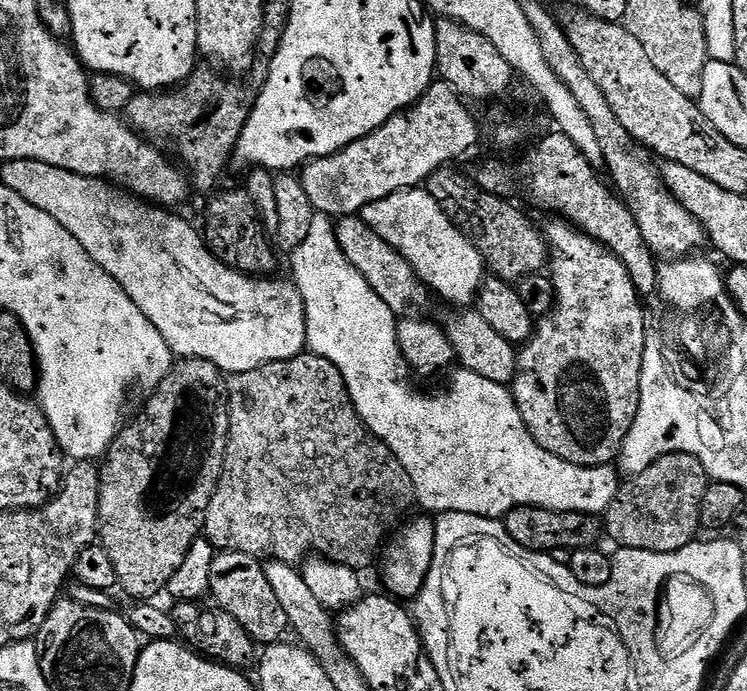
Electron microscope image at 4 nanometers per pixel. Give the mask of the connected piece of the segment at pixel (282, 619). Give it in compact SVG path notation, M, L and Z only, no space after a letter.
M217 551L214 563L210 566L210 596L211 599L216 599L213 601L218 607L226 610L226 614L232 615L246 629L246 634L250 634L250 638L255 640L257 645L267 646L285 639L284 632L289 631L286 610L282 610L282 605L278 603L274 589L270 587L270 582L266 582L264 564L257 557L241 552Z

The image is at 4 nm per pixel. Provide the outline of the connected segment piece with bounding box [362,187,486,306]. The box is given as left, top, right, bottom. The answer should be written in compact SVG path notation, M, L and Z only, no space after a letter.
M423 187L407 188L390 194L378 202L370 202L363 210L363 218L418 274L429 293L441 296L448 304L468 306L475 301L480 285L486 279L486 265L475 244L434 202Z

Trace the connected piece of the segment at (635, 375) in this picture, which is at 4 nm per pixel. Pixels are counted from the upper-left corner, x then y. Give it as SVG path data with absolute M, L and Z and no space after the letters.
M556 218L553 221L553 224L546 228L546 239L551 256L550 279L552 288L556 291L554 310L535 325L532 335L519 349L516 377L512 379L510 391L512 397L516 400L516 405L526 422L526 426L530 430L530 434L534 438L534 442L538 442L538 446L542 446L542 450L550 450L550 454L554 454L566 462L574 462L578 466L597 468L603 464L612 464L619 457L622 446L626 442L626 434L630 434L630 426L634 426L634 418L638 414L638 402L640 401L642 354L646 350L646 334L648 333L649 325L644 324L644 308L640 305L642 297L636 291L634 282L630 282L630 274L626 270L624 263L609 248L602 246L594 238L590 238L586 233L581 232L579 228L568 223L567 220Z

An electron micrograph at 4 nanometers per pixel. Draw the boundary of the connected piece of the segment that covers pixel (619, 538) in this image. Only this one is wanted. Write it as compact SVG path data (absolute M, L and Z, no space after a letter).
M671 452L660 456L642 474L625 479L621 483L614 502L610 502L608 511L603 513L602 528L613 540L613 545L629 548L630 550L650 550L651 552L677 552L687 544L697 539L696 532L701 531L700 511L702 498L710 483L708 471L694 458L685 452Z

